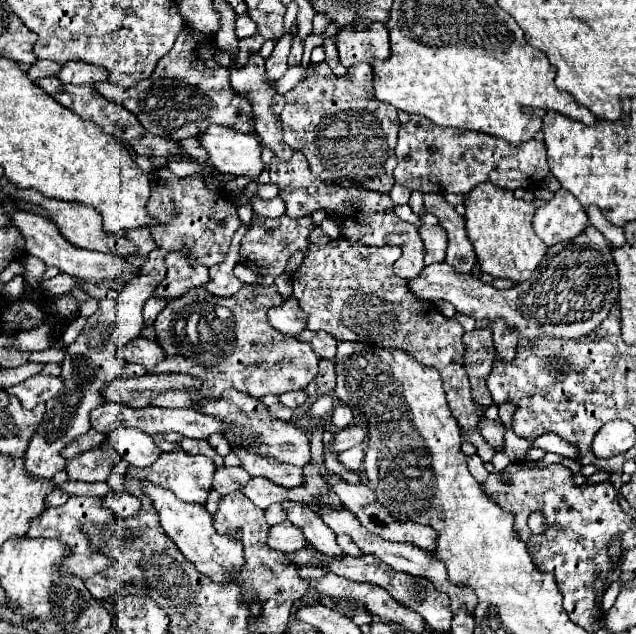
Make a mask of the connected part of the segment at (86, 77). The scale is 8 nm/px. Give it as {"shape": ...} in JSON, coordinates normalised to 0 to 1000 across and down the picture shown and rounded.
{"shape":[[[110,96],[101,99],[97,112],[91,115],[91,125],[97,131],[113,131],[113,134],[148,134],[157,128],[170,128],[170,112],[154,103]]]}

